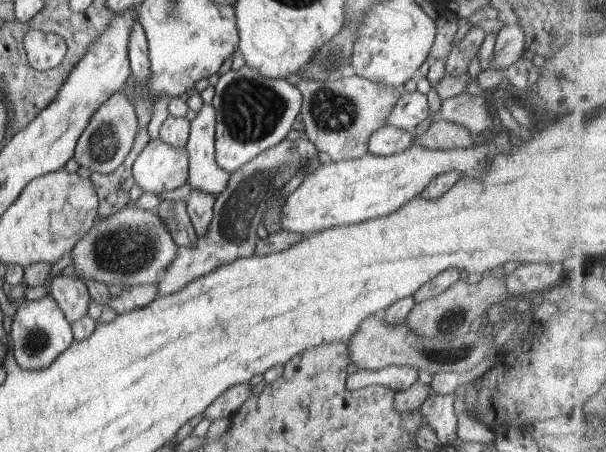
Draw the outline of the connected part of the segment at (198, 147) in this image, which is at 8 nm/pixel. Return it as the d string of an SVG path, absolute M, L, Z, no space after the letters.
M208 88L203 92L204 102L202 109L197 113L195 118L190 123L190 136L186 143L188 151L188 164L189 164L189 179L187 182L190 184L192 190L198 192L206 192L212 194L214 199L218 198L228 185L231 174L221 169L215 161L215 133L217 130L217 119L215 118L215 109L211 100L214 96L212 88Z

